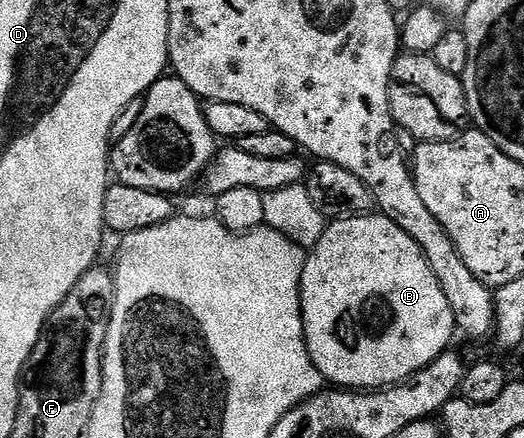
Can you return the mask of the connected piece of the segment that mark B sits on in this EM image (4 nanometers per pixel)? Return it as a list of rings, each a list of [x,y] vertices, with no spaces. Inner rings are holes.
[[[368,214],[365,216],[348,216],[342,220],[328,223],[321,234],[315,247],[310,249],[309,255],[303,262],[303,277],[299,283],[299,297],[301,298],[301,310],[303,311],[303,329],[307,339],[307,349],[313,358],[313,366],[321,370],[324,381],[336,388],[348,390],[378,390],[380,388],[394,388],[402,384],[413,374],[417,374],[425,366],[429,366],[434,360],[452,347],[451,339],[457,336],[453,310],[449,306],[449,298],[441,291],[441,286],[429,270],[429,262],[425,262],[425,254],[421,254],[421,246],[397,226],[388,216],[382,214]]]

